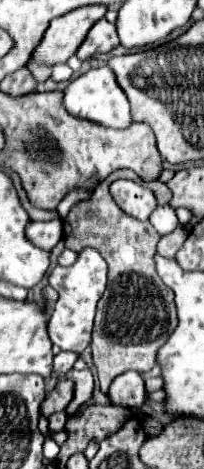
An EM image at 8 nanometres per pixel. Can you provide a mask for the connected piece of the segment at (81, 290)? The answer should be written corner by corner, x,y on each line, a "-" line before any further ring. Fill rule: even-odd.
84,247
70,267
50,269
48,283
60,295
48,323
48,335
52,343
58,345
62,351
74,351
80,355
90,345
96,303
106,289
106,261
102,259
102,255
98,255
98,251
94,251
94,247

